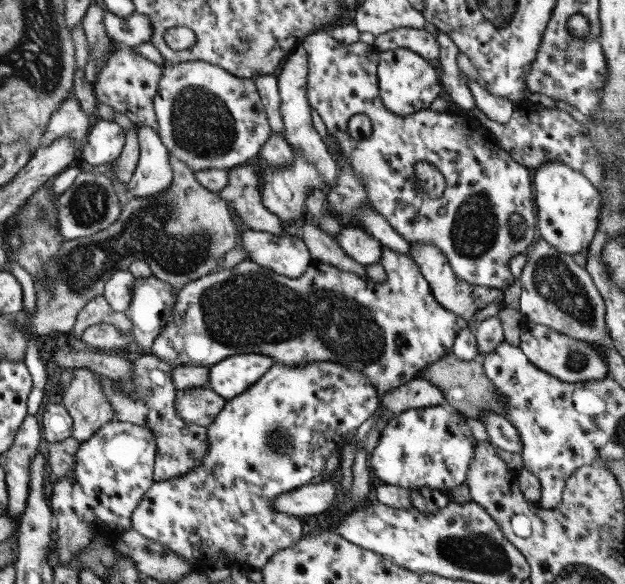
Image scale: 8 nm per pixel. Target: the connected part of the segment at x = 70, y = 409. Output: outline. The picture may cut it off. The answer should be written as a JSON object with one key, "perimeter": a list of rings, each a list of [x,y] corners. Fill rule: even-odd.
{"perimeter":[[[86,368],[72,369],[72,372],[73,380],[63,390],[61,405],[72,422],[70,437],[81,443],[112,421],[113,411],[92,372]]]}

